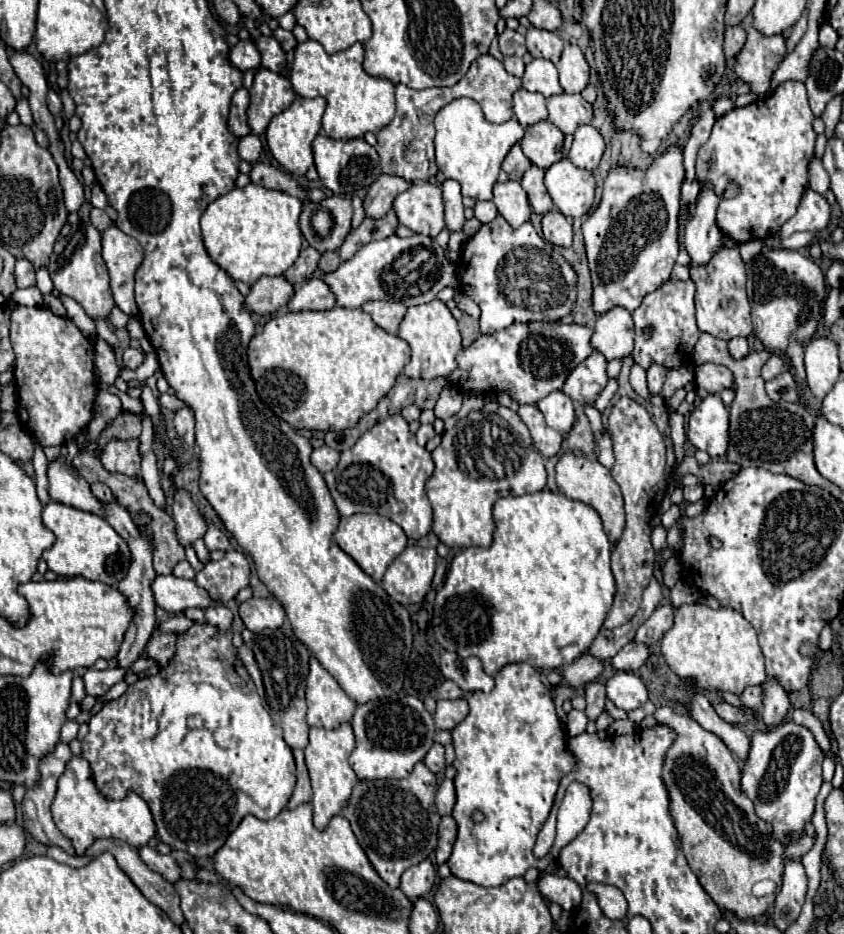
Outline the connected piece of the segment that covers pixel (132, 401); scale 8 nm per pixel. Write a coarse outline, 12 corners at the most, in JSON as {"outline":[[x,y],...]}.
{"outline":[[115,386],[109,391],[119,396],[123,410],[141,412],[139,398],[131,398]]}

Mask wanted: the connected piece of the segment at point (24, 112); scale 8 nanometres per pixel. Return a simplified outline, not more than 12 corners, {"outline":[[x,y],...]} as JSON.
{"outline":[[25,98],[17,102],[21,124],[33,126],[33,116]]}

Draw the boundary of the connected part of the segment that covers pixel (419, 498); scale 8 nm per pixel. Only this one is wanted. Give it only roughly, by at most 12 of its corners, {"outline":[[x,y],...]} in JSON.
{"outline":[[391,414],[323,474],[339,516],[375,512],[413,540],[433,510],[431,454]]}

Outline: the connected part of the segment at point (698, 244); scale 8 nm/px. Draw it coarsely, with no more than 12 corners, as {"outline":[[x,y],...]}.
{"outline":[[705,182],[685,226],[691,266],[723,244],[715,222],[719,196]]}

